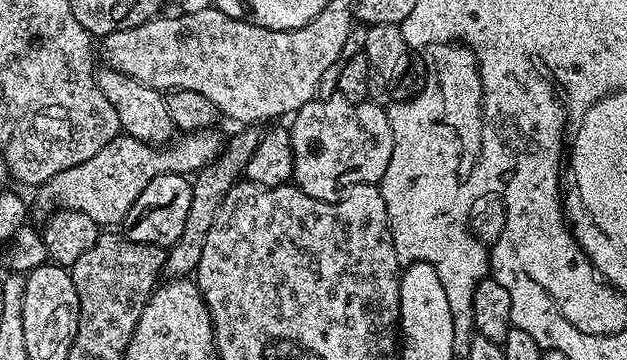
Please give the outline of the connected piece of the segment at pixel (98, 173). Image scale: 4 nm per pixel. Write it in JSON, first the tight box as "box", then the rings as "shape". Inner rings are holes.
{"box":[41,128,224,228],"shape":[[[215,128],[192,130],[176,137],[166,148],[120,133],[118,138],[109,140],[101,152],[89,156],[89,160],[73,164],[73,168],[65,168],[65,172],[57,172],[57,176],[43,183],[41,193],[45,201],[52,202],[52,207],[81,212],[101,228],[118,227],[115,225],[126,219],[133,200],[145,192],[149,180],[157,180],[159,174],[194,176],[219,157],[224,139],[219,138],[217,131]]]}

